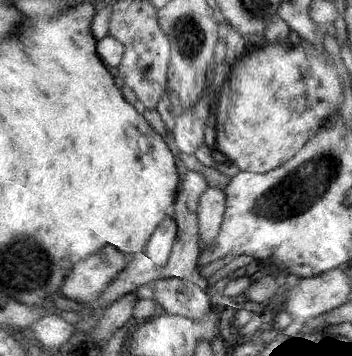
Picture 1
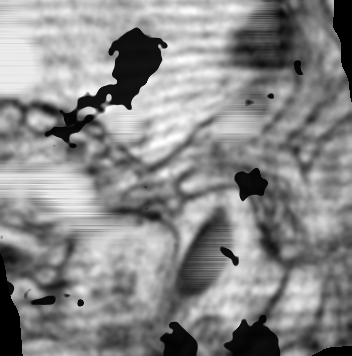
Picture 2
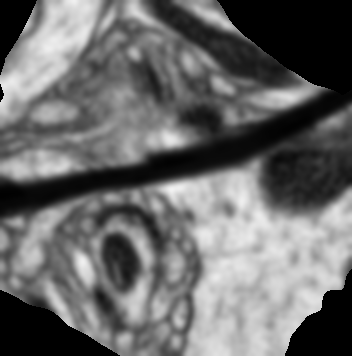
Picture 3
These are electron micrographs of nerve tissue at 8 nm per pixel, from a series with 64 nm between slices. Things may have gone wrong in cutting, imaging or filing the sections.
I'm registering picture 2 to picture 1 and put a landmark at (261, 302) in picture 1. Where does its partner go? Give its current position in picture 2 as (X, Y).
(296, 236)

